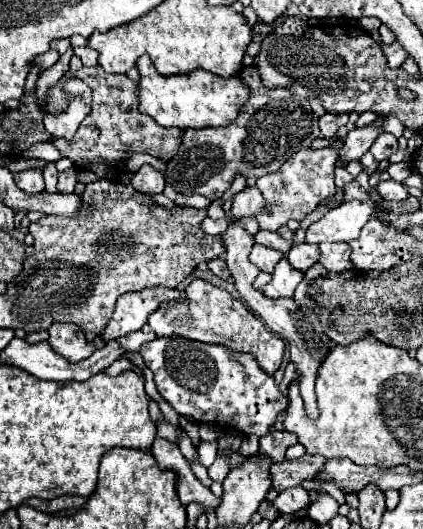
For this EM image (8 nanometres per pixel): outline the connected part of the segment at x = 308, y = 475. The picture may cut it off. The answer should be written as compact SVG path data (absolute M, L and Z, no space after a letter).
M305 454L297 460L283 460L283 462L273 462L269 468L269 476L271 476L271 486L277 492L283 492L285 488L291 486L299 486L303 480L313 480L315 474L319 472L319 468L323 466L325 458L315 454Z

